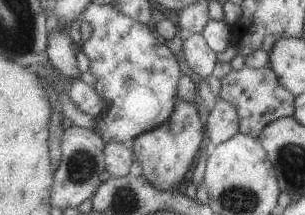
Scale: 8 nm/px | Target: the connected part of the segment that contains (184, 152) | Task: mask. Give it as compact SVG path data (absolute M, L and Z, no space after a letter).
M177 98L172 114L165 123L133 138L129 145L133 152L133 160L140 165L145 181L159 191L170 191L182 189L180 180L188 172L192 160L197 159L205 143L196 105Z

